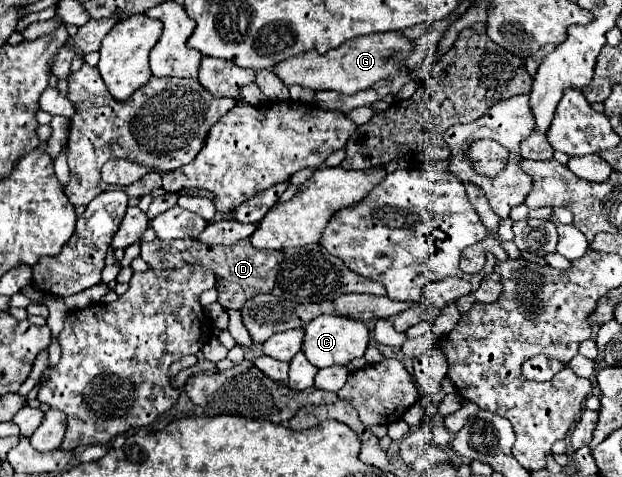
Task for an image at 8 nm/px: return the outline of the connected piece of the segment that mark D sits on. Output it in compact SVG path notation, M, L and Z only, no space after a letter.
M157 239L153 243L141 241L141 257L153 269L175 269L183 265L201 265L215 275L221 277L219 285L219 303L225 309L243 309L243 305L261 293L273 293L277 297L295 301L295 303L319 303L319 301L335 301L345 293L371 293L371 295L385 295L385 287L381 283L369 281L351 269L337 257L333 257L323 245L315 243L309 247L297 247L285 251L265 251L255 249L249 239L235 243L233 247L227 245L203 245L195 239L183 241L163 241Z

